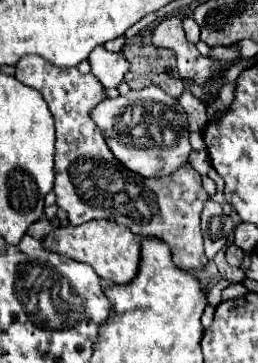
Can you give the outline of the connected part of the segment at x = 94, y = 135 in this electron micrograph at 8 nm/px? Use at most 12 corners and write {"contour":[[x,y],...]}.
{"contour":[[36,56],[16,78],[56,120],[56,204],[158,238],[174,266],[208,264],[208,194],[184,164],[144,178],[92,124],[92,72]]}

